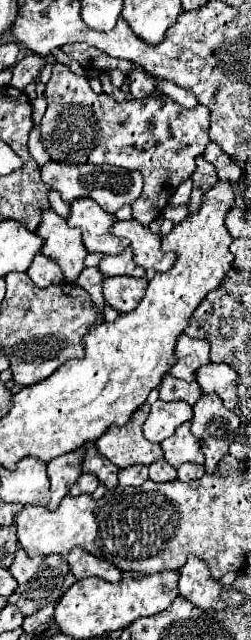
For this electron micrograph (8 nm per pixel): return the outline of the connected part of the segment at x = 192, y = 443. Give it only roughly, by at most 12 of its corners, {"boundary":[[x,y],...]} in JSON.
{"boundary":[[191,421],[161,443],[175,469],[187,461],[203,463],[201,443]]}

